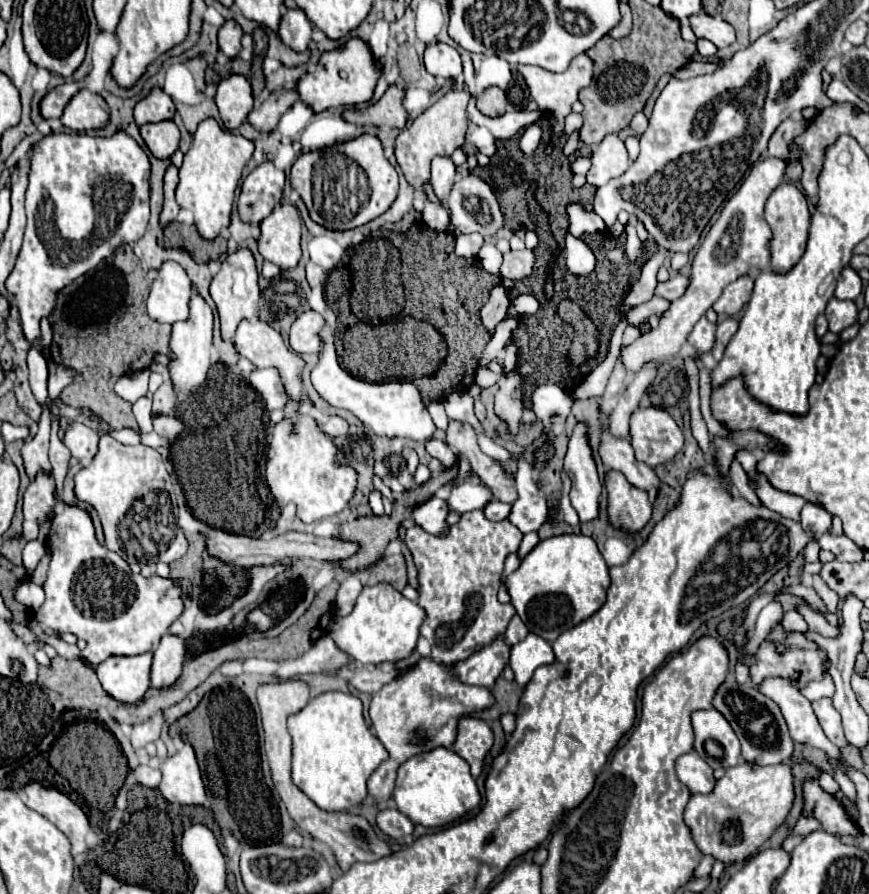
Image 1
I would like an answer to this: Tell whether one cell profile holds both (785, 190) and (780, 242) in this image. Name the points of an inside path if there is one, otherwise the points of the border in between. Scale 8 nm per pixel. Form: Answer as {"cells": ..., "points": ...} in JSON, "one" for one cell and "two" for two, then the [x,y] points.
{"cells":"one","points":[[782,235]]}

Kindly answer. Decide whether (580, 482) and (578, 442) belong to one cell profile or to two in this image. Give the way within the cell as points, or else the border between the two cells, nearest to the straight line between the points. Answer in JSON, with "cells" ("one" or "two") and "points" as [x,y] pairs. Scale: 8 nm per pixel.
{"cells":"one","points":[[577,462]]}

